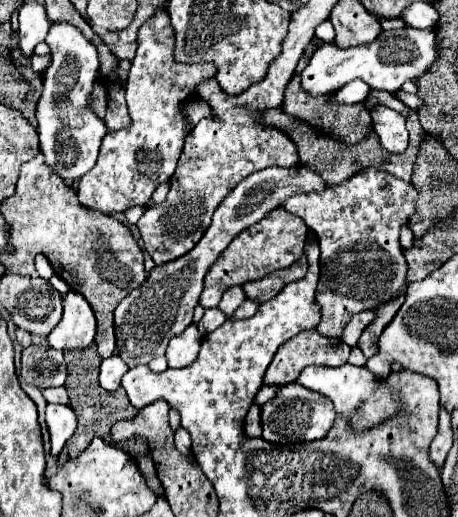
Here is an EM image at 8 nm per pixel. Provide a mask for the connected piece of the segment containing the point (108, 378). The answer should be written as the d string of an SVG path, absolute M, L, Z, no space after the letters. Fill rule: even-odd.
M118 354L104 358L100 364L100 386L104 390L116 390L120 388L122 376L128 372L128 366L124 360L120 360Z

